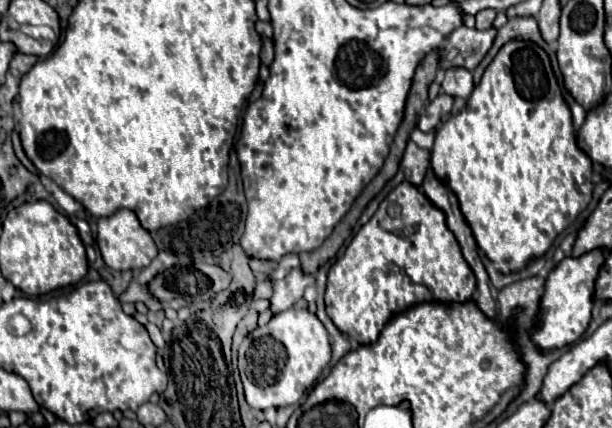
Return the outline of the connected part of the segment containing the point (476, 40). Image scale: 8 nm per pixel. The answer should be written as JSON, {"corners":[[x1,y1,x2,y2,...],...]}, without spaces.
{"corners":[[461,26,457,28,445,42,445,48,457,48,459,54,453,60,453,66,463,66,467,70,475,70,475,66,483,60,487,50,495,40,495,28,489,30,475,30]]}

